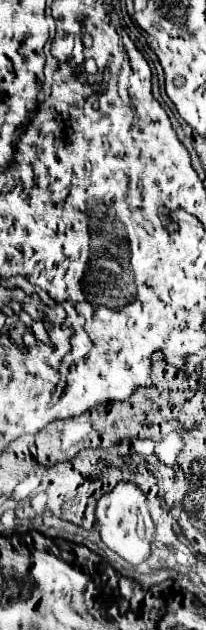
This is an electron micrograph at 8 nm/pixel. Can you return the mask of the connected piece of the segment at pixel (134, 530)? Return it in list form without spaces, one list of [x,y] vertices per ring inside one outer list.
[[[132,483],[116,485],[110,495],[104,495],[98,501],[96,517],[98,517],[98,523],[100,523],[102,541],[114,553],[124,557],[132,565],[138,565],[138,563],[142,563],[144,559],[150,557],[152,537],[156,533],[156,527],[154,527],[150,511],[148,511],[146,497],[144,497],[144,493],[136,485],[132,485]]]

